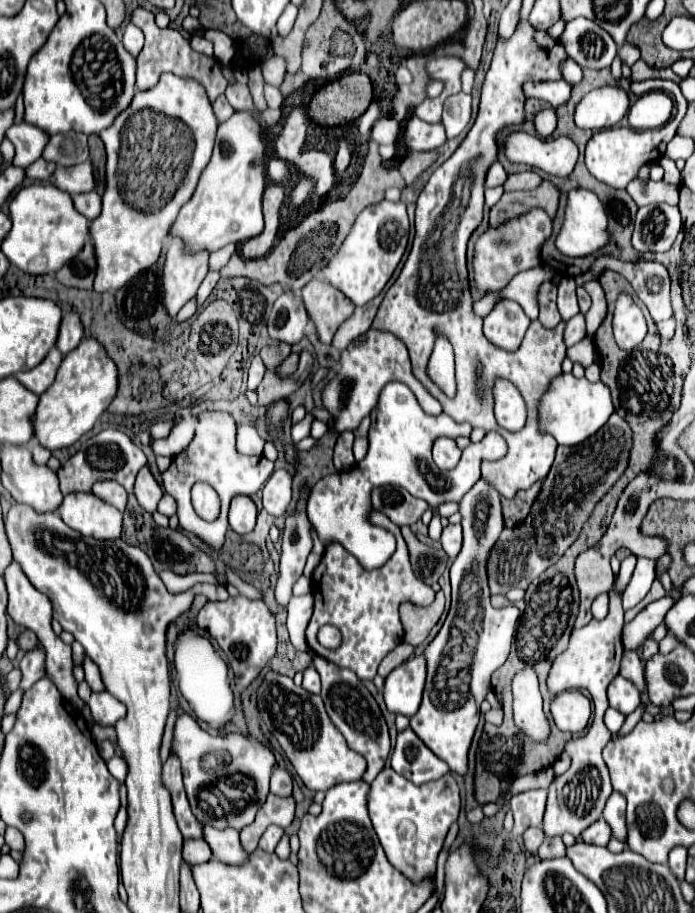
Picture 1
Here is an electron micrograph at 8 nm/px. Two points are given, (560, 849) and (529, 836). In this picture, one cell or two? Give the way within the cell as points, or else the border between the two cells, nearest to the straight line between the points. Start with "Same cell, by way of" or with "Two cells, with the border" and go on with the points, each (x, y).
Two cells, with the border (536, 857), (538, 853), (538, 848), (542, 845), (542, 842), (544, 842), (545, 837)

